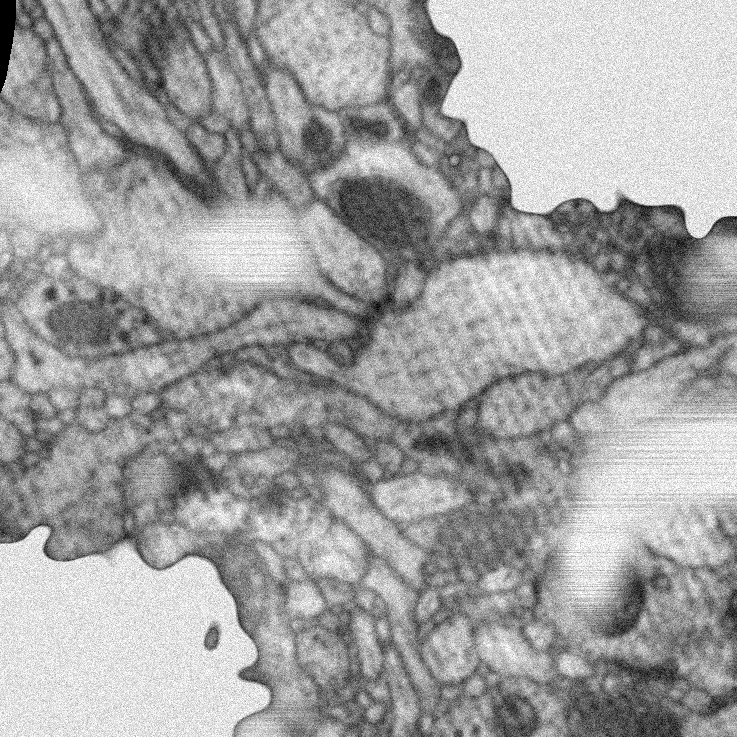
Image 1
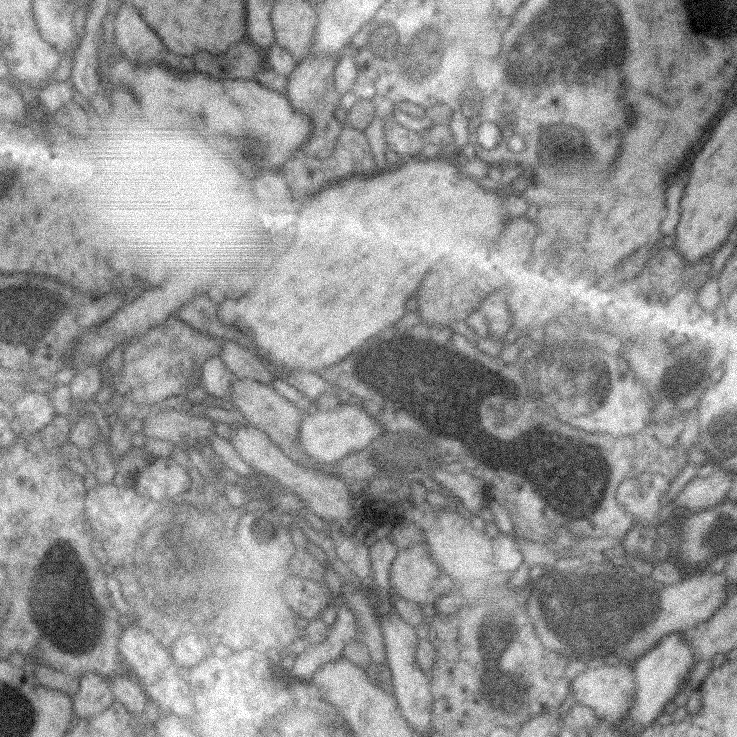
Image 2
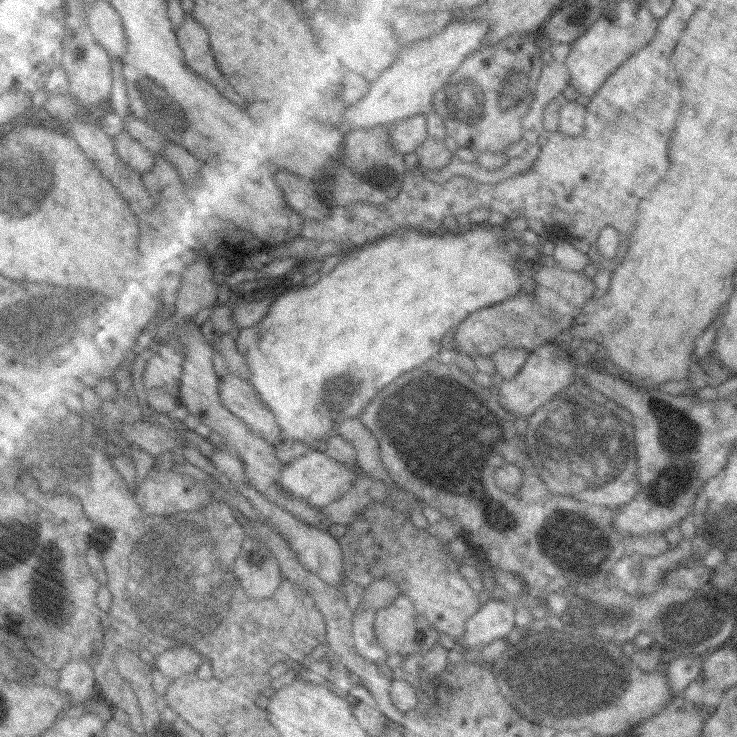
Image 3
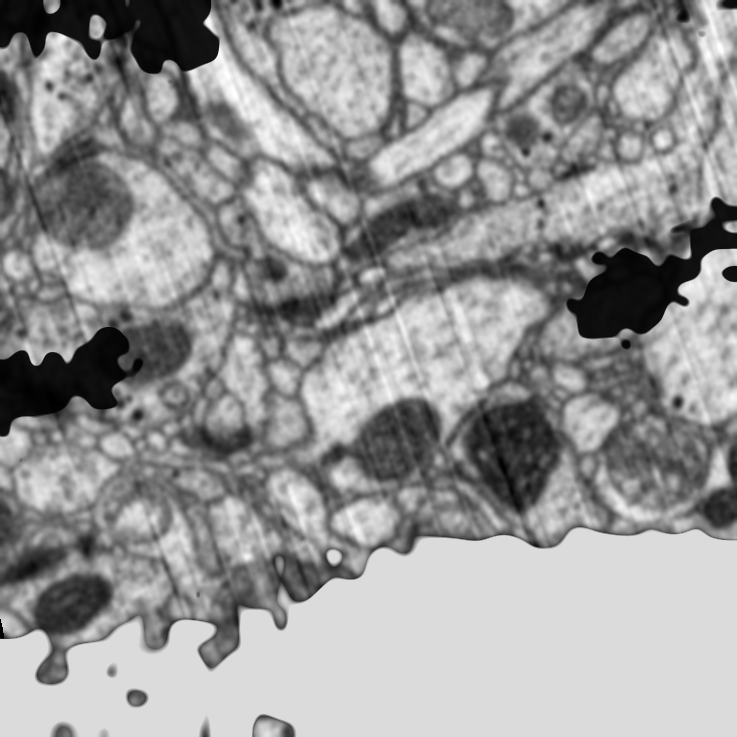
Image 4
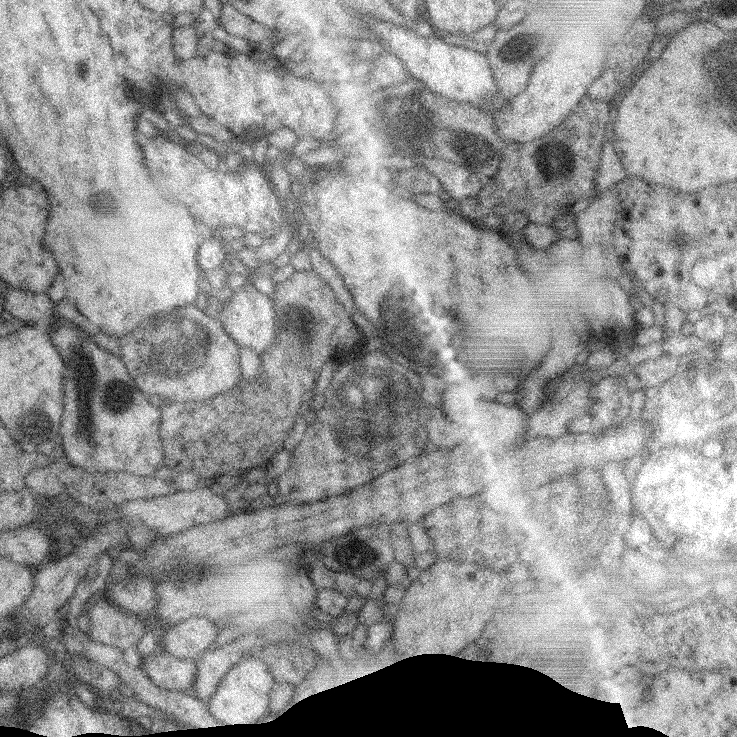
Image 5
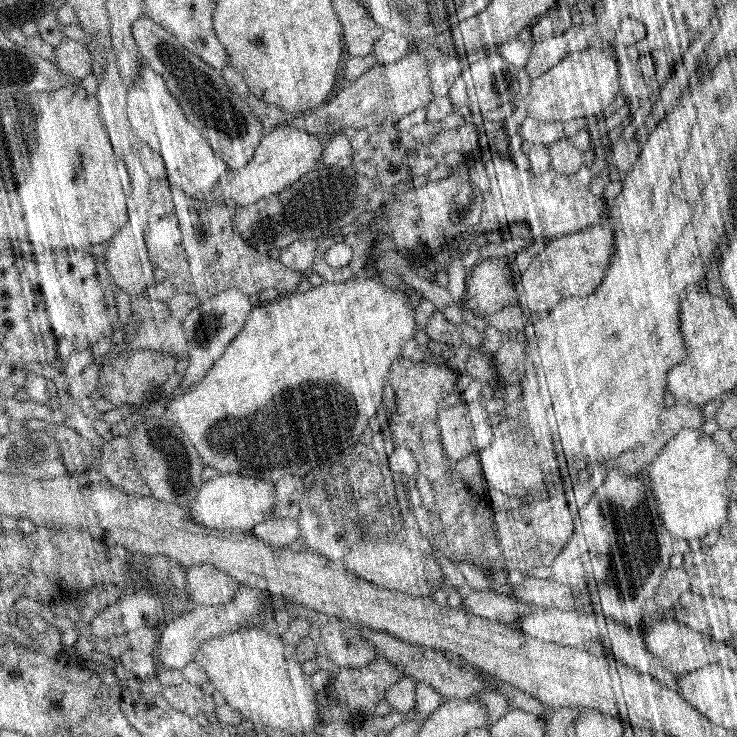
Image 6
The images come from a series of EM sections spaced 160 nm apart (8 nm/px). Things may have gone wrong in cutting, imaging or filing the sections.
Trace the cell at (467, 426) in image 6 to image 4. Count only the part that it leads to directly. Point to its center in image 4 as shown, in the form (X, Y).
(588, 420)

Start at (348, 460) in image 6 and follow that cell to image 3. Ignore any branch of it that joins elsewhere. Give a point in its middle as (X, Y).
(381, 543)

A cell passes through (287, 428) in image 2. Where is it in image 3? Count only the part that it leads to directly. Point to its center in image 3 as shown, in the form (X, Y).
(239, 396)

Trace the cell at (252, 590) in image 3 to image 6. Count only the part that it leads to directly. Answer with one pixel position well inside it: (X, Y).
(209, 586)

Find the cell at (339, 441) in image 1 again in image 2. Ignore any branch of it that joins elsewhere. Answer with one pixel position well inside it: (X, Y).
(237, 360)

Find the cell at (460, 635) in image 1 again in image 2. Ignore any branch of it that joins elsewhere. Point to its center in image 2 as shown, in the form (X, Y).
(414, 574)

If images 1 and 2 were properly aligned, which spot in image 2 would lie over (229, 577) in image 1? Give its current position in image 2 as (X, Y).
(199, 542)

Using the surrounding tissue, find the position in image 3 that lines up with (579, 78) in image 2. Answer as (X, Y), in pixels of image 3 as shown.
(652, 158)

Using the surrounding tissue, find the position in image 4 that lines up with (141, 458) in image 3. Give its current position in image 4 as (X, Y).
(220, 506)

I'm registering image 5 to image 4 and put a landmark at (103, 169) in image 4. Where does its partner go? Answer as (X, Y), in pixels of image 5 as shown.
(718, 58)

